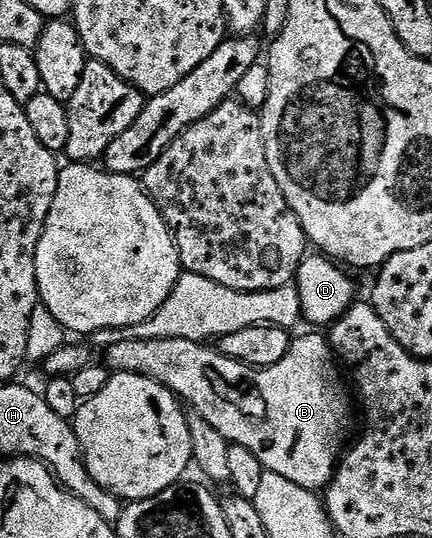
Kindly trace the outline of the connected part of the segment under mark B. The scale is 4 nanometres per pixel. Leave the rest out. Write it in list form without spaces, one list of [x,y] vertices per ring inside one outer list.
[[[310,332],[314,333],[306,333],[303,337],[295,336],[291,340],[288,355],[284,355],[280,363],[265,367],[234,361],[217,348],[206,349],[210,347],[201,341],[136,339],[132,336],[127,336],[126,341],[118,341],[115,345],[108,346],[104,361],[111,370],[135,373],[160,382],[187,406],[190,404],[191,410],[204,415],[204,419],[208,419],[208,423],[212,423],[212,427],[216,427],[216,431],[220,431],[220,435],[224,435],[224,439],[230,444],[248,447],[248,451],[252,451],[252,455],[260,459],[267,473],[284,475],[284,479],[292,479],[292,483],[300,487],[322,491],[334,478],[334,472],[338,470],[339,460],[347,444],[346,432],[350,429],[352,393],[348,385],[346,390],[346,385],[342,382],[343,370],[336,364],[329,340],[323,334],[322,337],[318,334],[321,332]]]

